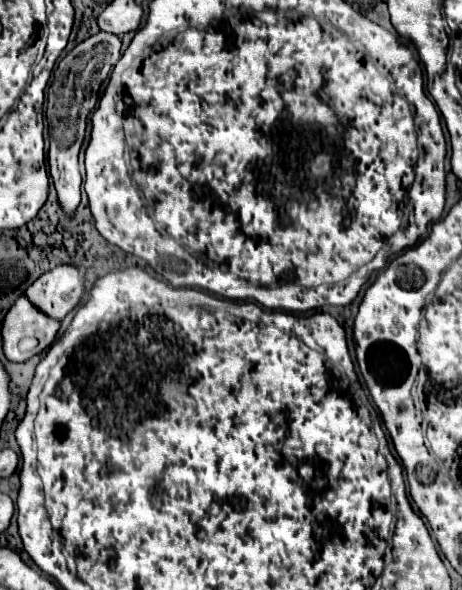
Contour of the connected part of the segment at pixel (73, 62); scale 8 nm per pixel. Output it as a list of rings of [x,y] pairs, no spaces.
[[[98,32],[88,40],[80,42],[72,52],[68,52],[52,78],[52,84],[46,92],[46,122],[48,122],[48,136],[50,136],[50,176],[54,180],[58,200],[64,212],[72,212],[80,204],[80,168],[78,168],[78,154],[86,136],[86,124],[90,112],[98,104],[98,90],[102,82],[108,78],[116,62],[120,60],[122,52],[122,38],[110,36],[110,32]]]

